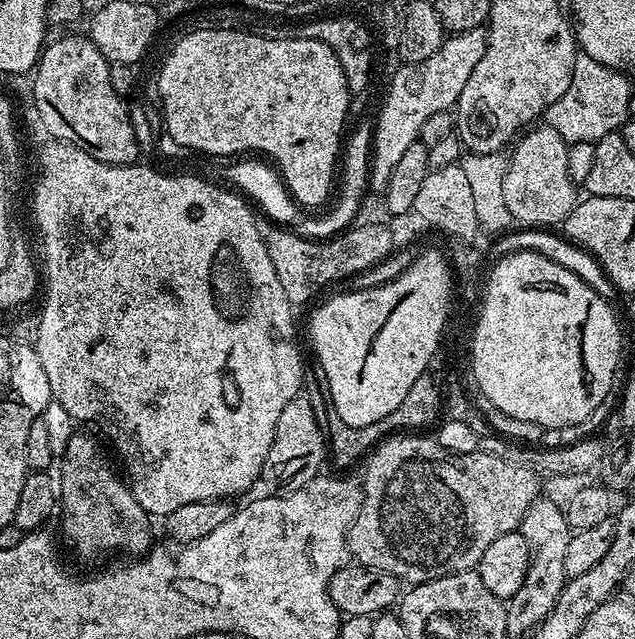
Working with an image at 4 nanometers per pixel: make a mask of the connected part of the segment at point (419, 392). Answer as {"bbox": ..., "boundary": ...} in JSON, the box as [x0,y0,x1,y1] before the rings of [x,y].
{"bbox":[302,361,444,466],"boundary":[[[307,361],[302,376],[304,397],[308,400],[308,404],[312,404],[312,416],[316,416],[316,420],[322,426],[322,433],[328,439],[329,461],[331,463],[334,461],[338,466],[354,466],[359,461],[359,465],[379,442],[397,435],[399,432],[422,432],[425,431],[422,430],[425,426],[432,425],[431,427],[433,427],[439,421],[444,410],[444,390],[439,380],[437,382],[432,375],[433,373],[430,372],[422,374],[420,380],[416,380],[416,384],[412,384],[412,388],[408,388],[408,396],[404,396],[404,400],[400,400],[396,412],[388,412],[388,416],[384,416],[384,420],[380,420],[376,424],[368,424],[364,428],[352,428],[348,424],[344,424],[344,420],[340,420],[330,399],[330,389],[324,384],[321,366],[317,361]]]}

